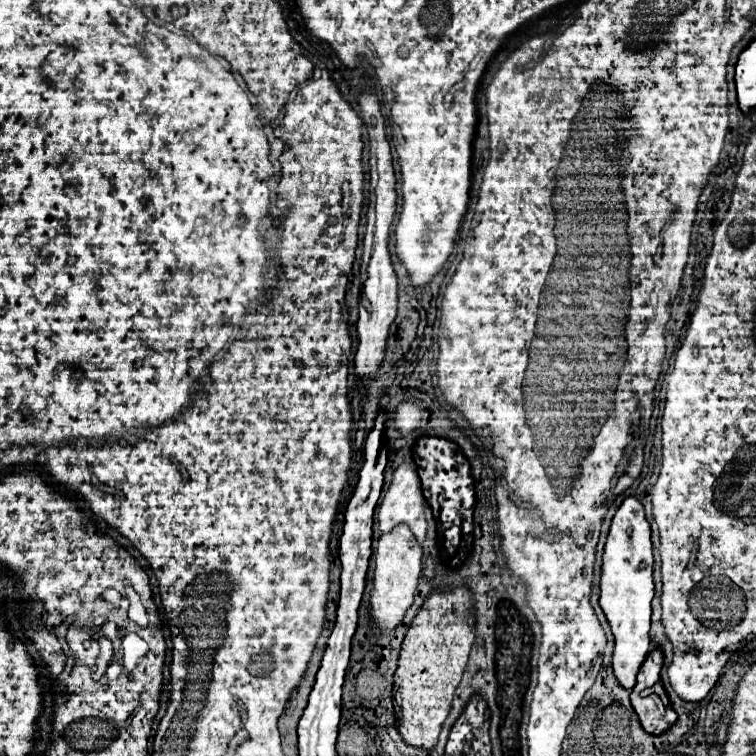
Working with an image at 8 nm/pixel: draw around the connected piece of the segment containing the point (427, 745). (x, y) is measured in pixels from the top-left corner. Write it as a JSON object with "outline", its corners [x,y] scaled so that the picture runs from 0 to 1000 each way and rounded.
{"outline":[[[604,776],[599,782],[573,782],[546,819],[528,866],[528,882],[520,896],[522,959],[533,980],[544,988],[570,993],[578,985],[581,967],[594,946],[599,917],[610,903],[620,861],[628,848],[628,816],[623,782]]]}

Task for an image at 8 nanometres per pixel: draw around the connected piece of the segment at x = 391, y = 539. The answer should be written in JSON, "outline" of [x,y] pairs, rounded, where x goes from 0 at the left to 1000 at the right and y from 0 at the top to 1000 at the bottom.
{"outline":[[[525,694],[520,702],[509,705],[499,716],[496,731],[496,766],[491,782],[491,819],[496,824],[496,840],[517,837],[536,816],[538,806],[546,800],[552,771],[560,753],[560,731],[546,705],[536,694]]]}

